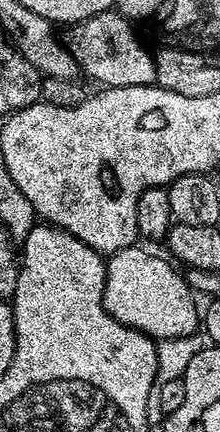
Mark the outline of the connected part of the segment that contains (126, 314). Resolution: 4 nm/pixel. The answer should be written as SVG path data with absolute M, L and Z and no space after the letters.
M141 247L124 249L112 254L105 262L105 290L103 291L105 309L119 323L137 329L154 339L192 337L199 329L199 313L197 317L197 305L193 302L195 293L186 278L181 273L177 274L178 266L172 260L162 257L148 257Z

